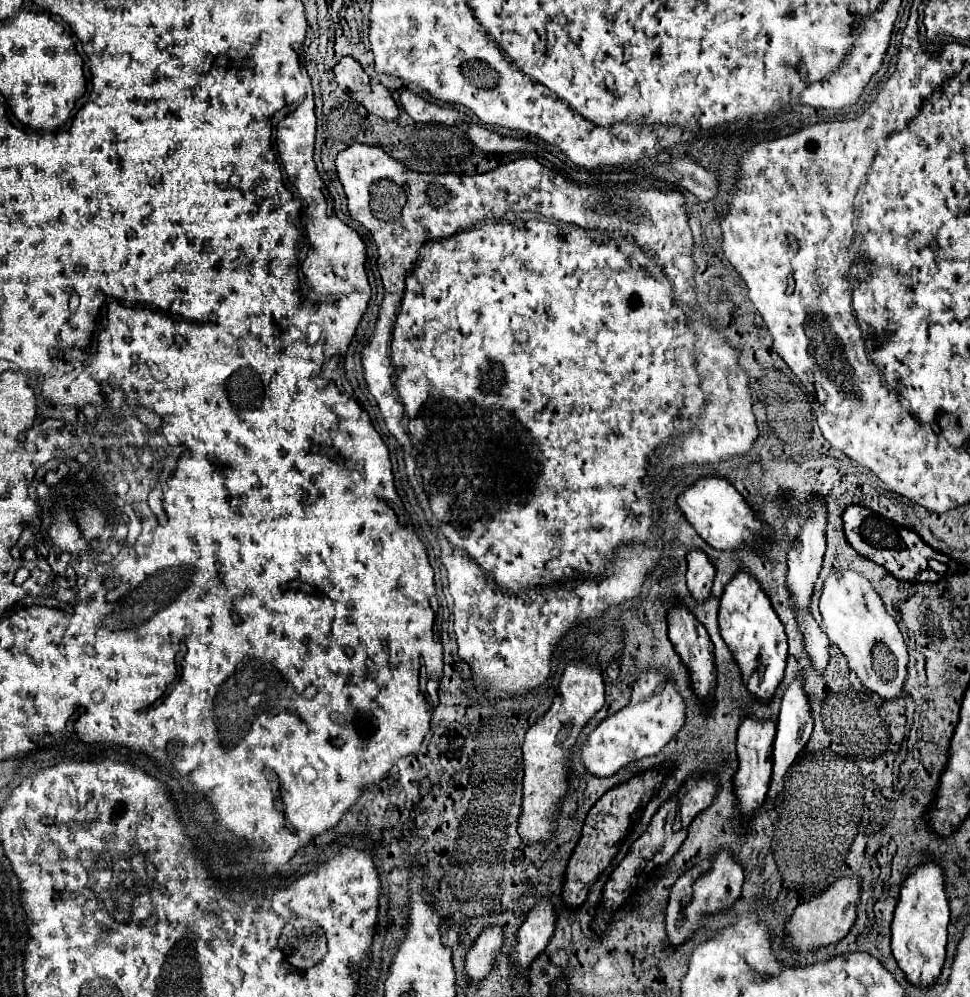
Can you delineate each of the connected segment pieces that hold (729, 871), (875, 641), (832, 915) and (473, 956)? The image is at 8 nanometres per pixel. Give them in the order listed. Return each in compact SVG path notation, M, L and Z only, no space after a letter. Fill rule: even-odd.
M729 849L717 851L715 855L705 857L701 863L685 871L675 881L675 885L671 887L671 895L669 895L669 907L667 907L667 917L665 917L669 941L673 945L687 941L697 931L701 913L713 913L723 907L731 907L733 901L741 897L743 881L745 881L745 869L741 861L737 859L737 855Z
M849 569L831 573L823 583L819 611L829 641L843 651L851 671L859 675L863 685L883 699L895 699L907 677L907 647L895 619L887 613L881 595L873 589L871 581Z
M847 875L837 879L835 883L831 883L831 887L827 887L827 891L823 891L821 895L813 897L807 903L801 903L795 909L791 921L787 923L787 943L791 943L797 951L807 953L823 945L841 941L855 923L859 899L861 899L861 877Z
M499 927L485 929L483 935L479 935L479 939L473 943L473 949L465 961L465 971L471 981L483 979L493 969L495 955L497 955L501 943L503 943L503 935L501 935Z

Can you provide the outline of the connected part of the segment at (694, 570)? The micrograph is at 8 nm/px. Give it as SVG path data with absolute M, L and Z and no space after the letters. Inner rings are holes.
M701 549L687 553L687 587L697 601L705 601L711 593L715 579L715 567Z

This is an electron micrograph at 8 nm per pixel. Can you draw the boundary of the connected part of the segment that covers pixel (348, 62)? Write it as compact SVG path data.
M343 57L333 67L333 73L339 87L353 99L357 99L369 113L385 121L393 121L399 117L399 109L391 97L391 91L379 81L367 77L363 67L353 57Z

